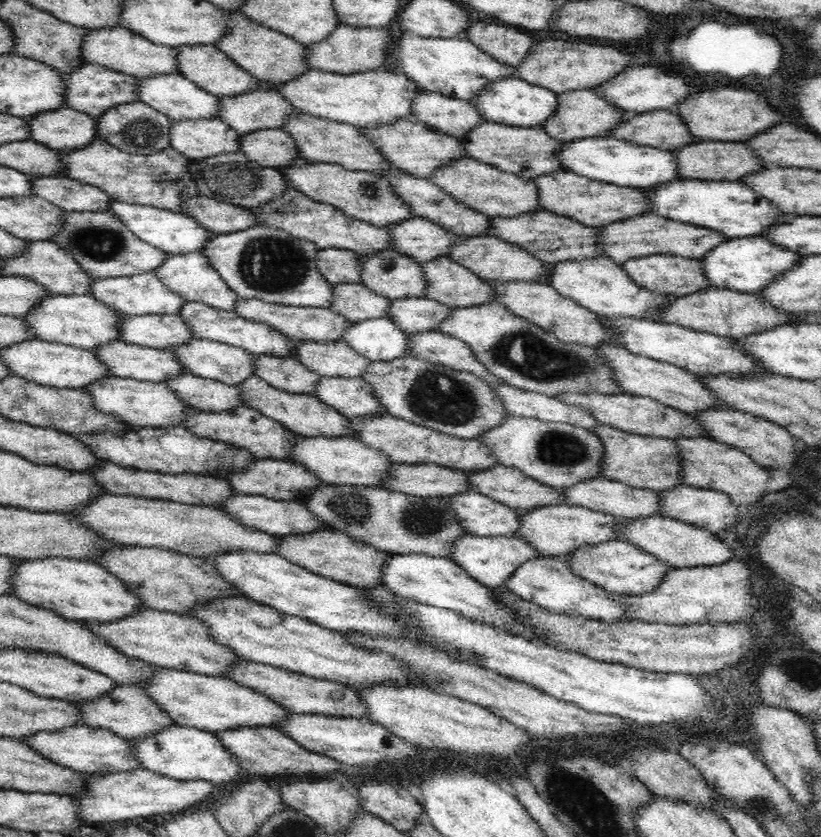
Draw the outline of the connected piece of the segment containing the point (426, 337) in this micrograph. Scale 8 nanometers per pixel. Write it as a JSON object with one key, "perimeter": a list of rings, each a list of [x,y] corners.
{"perimeter":[[[437,330],[409,333],[407,356],[429,360],[434,364],[441,364],[455,370],[470,372],[482,378],[490,386],[506,384],[506,381],[494,376],[474,358],[473,352],[465,342]]]}

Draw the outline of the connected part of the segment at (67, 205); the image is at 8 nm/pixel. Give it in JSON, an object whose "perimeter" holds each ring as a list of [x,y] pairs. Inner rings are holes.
{"perimeter":[[[63,176],[32,177],[32,192],[34,196],[40,196],[50,204],[60,207],[64,211],[94,211],[104,212],[109,209],[108,205],[113,201],[100,188],[88,184],[78,183]]]}

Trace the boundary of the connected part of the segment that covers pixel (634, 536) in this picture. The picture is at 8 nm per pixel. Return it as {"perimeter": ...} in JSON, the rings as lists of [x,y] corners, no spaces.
{"perimeter":[[[661,515],[646,516],[638,520],[619,518],[613,528],[618,540],[636,545],[670,567],[709,567],[725,563],[733,556],[730,548],[706,528]]]}

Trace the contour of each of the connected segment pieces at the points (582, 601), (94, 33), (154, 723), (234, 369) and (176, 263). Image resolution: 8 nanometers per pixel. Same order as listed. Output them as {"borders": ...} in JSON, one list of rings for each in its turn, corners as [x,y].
{"borders":[[[[548,556],[536,557],[522,563],[509,576],[505,585],[518,596],[521,596],[528,602],[538,604],[539,607],[545,608],[551,613],[558,613],[568,616],[582,616],[590,619],[598,619],[602,622],[617,623],[618,621],[630,621],[634,618],[629,618],[625,612],[625,606],[621,602],[621,595],[616,592],[606,592],[602,587],[596,586],[593,582],[576,576],[567,565],[567,559],[563,556]]],[[[122,26],[95,29],[86,29],[88,36],[82,44],[81,52],[82,60],[85,63],[96,63],[114,72],[136,76],[138,79],[161,74],[167,75],[177,71],[178,48],[156,45]]],[[[118,685],[105,695],[97,696],[89,701],[79,703],[81,722],[94,728],[102,728],[122,736],[125,739],[137,739],[159,733],[170,725],[176,725],[139,686]]],[[[194,339],[193,341],[174,345],[168,348],[177,356],[182,367],[195,376],[221,381],[223,384],[238,386],[246,382],[254,374],[253,356],[243,348],[236,348],[229,344],[214,342],[213,340]]],[[[200,251],[189,252],[185,255],[170,254],[152,273],[170,290],[177,292],[180,296],[185,296],[187,300],[198,301],[214,308],[235,313],[235,306],[239,296],[222,280],[222,277]]]]}

